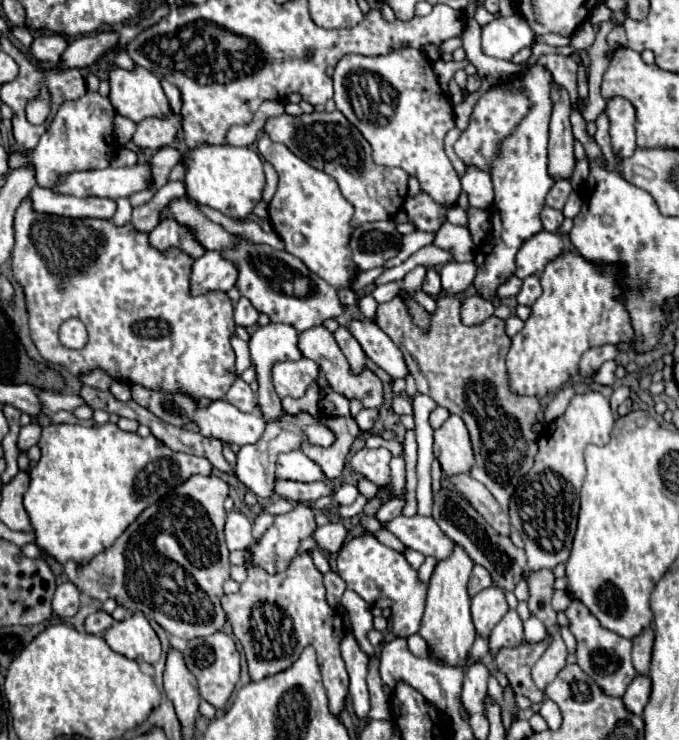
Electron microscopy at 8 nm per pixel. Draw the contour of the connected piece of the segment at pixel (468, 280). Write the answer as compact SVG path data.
M447 262L439 276L441 276L441 284L443 284L443 290L449 294L449 296L455 296L455 294L461 294L469 284L473 284L473 278L475 278L475 264L473 262Z

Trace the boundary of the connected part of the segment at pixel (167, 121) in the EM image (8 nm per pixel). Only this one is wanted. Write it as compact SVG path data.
M171 112L169 118L145 118L137 124L137 132L133 136L133 142L139 148L147 148L147 150L159 150L163 146L173 144L175 134L179 130L179 118L177 114Z

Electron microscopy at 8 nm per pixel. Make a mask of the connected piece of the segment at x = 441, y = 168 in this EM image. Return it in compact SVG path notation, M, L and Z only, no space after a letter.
M399 48L385 56L361 56L361 54L343 56L335 66L333 86L335 86L337 110L343 112L343 116L371 144L375 164L403 168L405 172L415 176L419 180L423 192L427 192L441 206L451 208L457 202L459 194L463 192L461 182L443 150L445 134L455 126L453 106L449 102L449 96L441 90L437 76L431 68L431 62L423 56L421 50Z

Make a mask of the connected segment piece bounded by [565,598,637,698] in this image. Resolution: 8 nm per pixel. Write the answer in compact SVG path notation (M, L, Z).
M575 598L565 614L571 622L569 630L577 638L577 664L579 664L579 668L583 672L587 672L607 696L621 698L623 692L627 690L627 684L631 684L631 680L637 676L637 672L631 664L631 640L603 628L599 624L599 620L595 620L595 616L591 616L591 612L587 612L587 608L583 604L579 604L579 600L575 600Z

